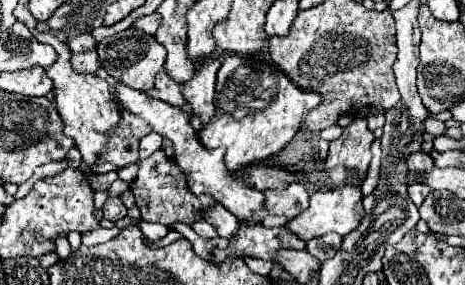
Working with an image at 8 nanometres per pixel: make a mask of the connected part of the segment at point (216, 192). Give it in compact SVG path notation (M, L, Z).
M117 82L115 84L115 92L119 94L119 102L125 110L141 116L145 122L151 124L151 128L155 132L159 132L161 136L169 138L173 142L173 150L175 150L175 162L179 164L181 172L185 174L187 178L187 186L189 190L195 194L195 196L201 196L201 194L207 194L211 196L215 202L223 204L231 214L235 214L237 218L251 218L253 212L259 212L263 210L265 206L265 198L263 198L263 192L259 190L253 190L249 186L245 186L243 182L235 180L233 172L229 172L225 168L224 154L226 148L224 146L207 149L193 134L193 128L189 124L191 120L191 114L185 114L181 112L179 108L175 106L169 106L167 102L161 102L161 100L155 100L151 96L147 96L145 92L139 92L135 88L127 88L125 84Z

